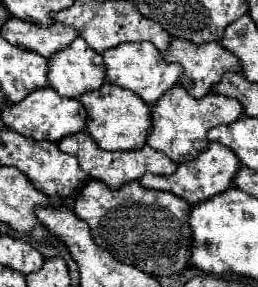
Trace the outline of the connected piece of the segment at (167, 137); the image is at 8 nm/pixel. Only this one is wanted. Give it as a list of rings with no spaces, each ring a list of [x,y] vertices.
[[[182,86],[170,88],[152,108],[152,132],[148,136],[148,146],[164,152],[176,164],[194,160],[202,150],[208,148],[208,130],[220,124],[232,124],[242,116],[242,104],[234,98],[222,94],[210,94],[202,100],[194,100]]]

